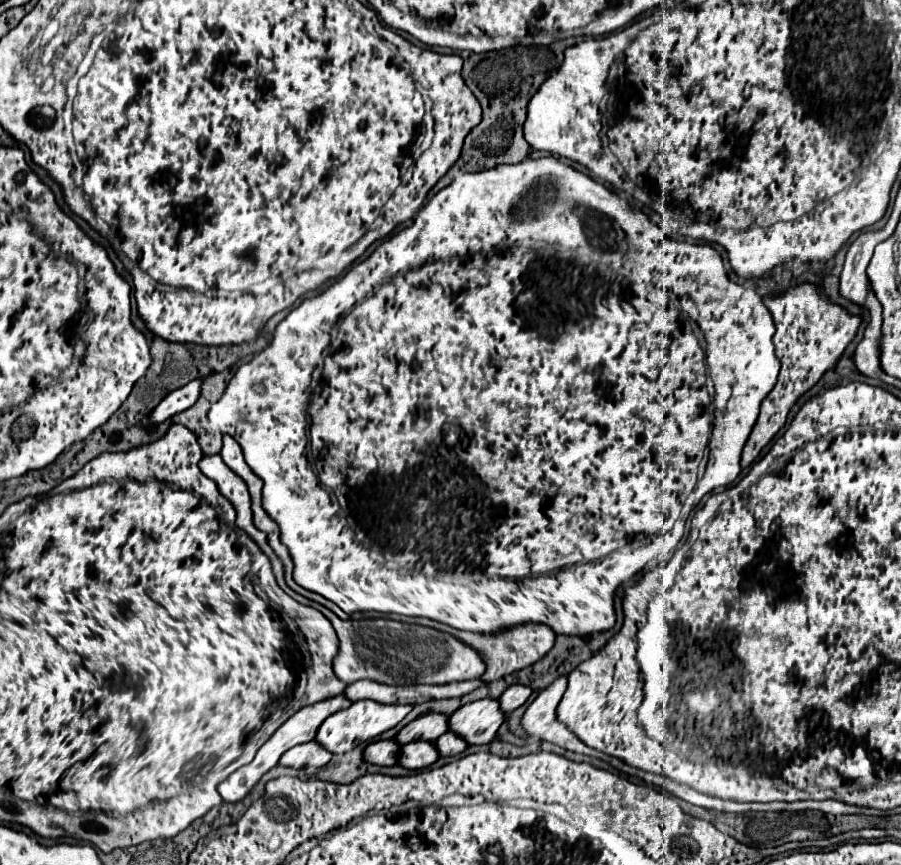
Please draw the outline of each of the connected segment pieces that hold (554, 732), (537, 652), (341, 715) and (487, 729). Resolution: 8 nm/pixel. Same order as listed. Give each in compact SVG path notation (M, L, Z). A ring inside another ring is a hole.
M561 676L549 688L539 692L539 696L529 704L529 708L523 716L523 726L529 732L529 736L549 740L549 742L553 742L561 748L571 750L571 752L601 758L601 760L609 762L613 768L617 768L619 772L627 774L627 768L629 768L627 764L623 764L621 760L617 760L613 756L607 756L603 752L597 752L597 750L589 748L565 724L561 724L557 720L557 704L561 702L561 696L565 694L565 686L567 686L567 676Z
M533 622L521 624L521 628L505 628L505 632L497 632L497 636L481 636L479 632L467 632L465 638L459 636L459 640L479 650L481 656L485 658L487 672L481 676L481 680L485 682L505 678L521 668L527 668L529 664L535 664L537 660L541 660L541 656L545 656L545 652L549 652L549 648L553 648L555 638L557 636L553 636L553 632L545 628L545 624L533 624Z
M361 700L361 702L353 702L351 708L347 710L339 710L333 716L329 716L317 730L315 740L323 746L329 748L329 752L333 754L345 754L349 750L353 750L357 744L361 742L371 742L373 738L377 738L379 734L395 728L409 712L413 710L413 706L389 706L389 704L381 704L375 700Z
M491 698L465 704L449 716L449 730L463 736L469 744L489 744L505 722L499 706L499 700Z

